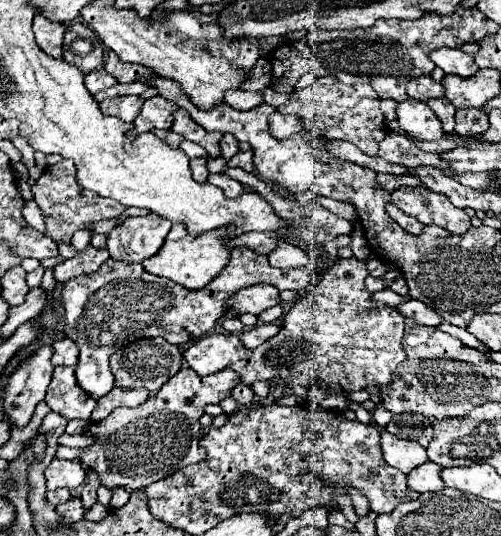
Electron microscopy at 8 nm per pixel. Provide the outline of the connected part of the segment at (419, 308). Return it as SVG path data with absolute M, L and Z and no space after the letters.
M409 300L409 302L403 302L399 308L397 308L405 318L413 318L425 326L439 326L443 324L443 318L437 318L437 312L429 306L425 306L423 302L419 300Z

